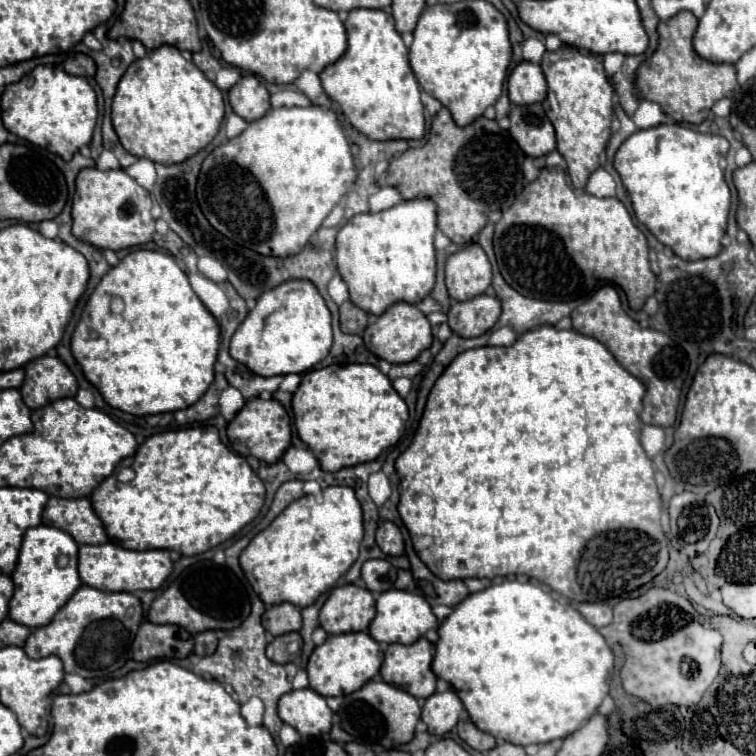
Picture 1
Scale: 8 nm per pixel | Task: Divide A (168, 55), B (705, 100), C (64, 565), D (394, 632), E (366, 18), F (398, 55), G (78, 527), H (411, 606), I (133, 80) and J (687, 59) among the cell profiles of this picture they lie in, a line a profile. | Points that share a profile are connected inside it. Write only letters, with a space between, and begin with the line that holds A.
A I
B J
C
D H
E F
G

